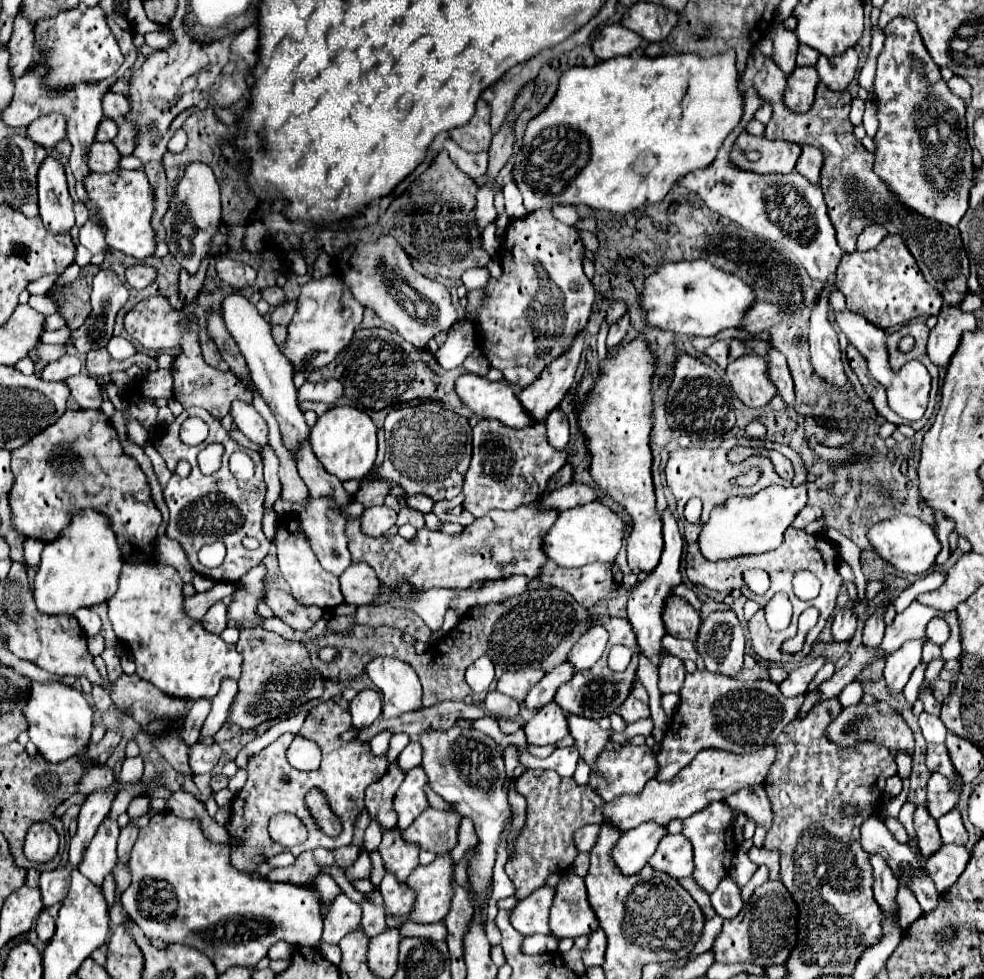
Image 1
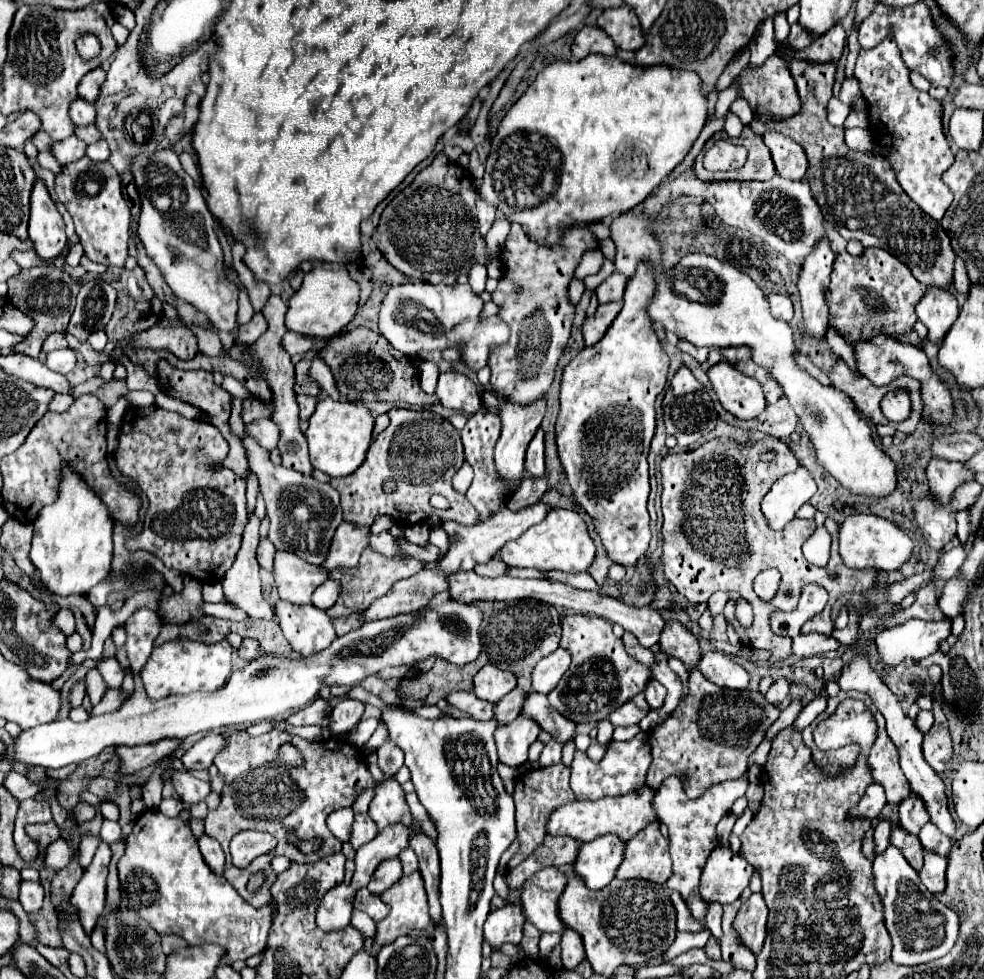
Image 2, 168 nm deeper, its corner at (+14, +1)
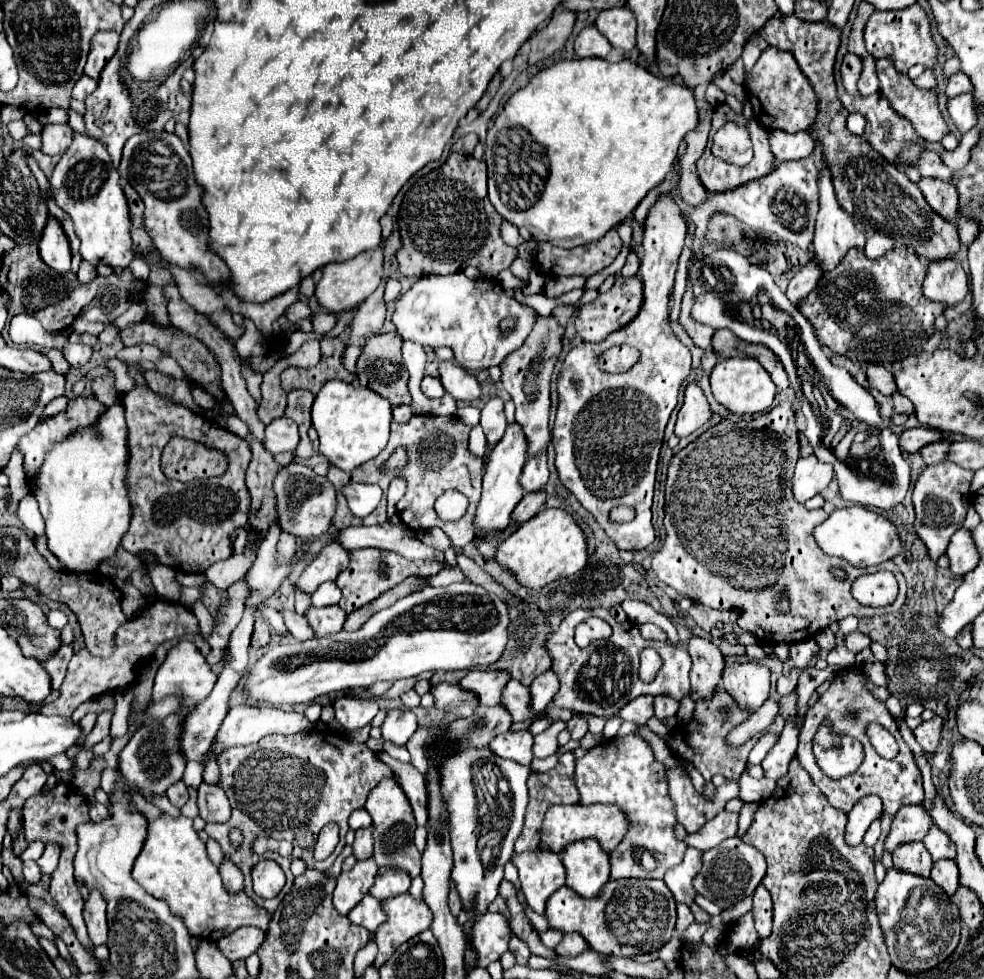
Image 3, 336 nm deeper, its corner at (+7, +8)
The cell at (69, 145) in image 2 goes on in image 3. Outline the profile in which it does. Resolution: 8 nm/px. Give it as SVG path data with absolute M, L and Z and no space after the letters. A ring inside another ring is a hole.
M48 124L42 130L42 152L44 154L64 154L74 138L74 130L68 124Z

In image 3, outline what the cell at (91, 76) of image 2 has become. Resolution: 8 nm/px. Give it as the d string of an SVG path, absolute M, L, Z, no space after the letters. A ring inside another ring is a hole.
M98 32L92 38L88 62L86 62L86 68L84 68L86 76L92 76L94 80L100 78L100 72L104 70L104 64L108 64L108 60L116 54L118 38L120 36L116 32Z

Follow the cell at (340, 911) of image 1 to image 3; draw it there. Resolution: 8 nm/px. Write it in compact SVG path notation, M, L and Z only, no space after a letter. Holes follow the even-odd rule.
M358 860L356 866L350 872L342 872L336 880L336 890L334 890L334 908L342 914L348 916L348 912L364 898L364 894L372 888L374 878L378 872L376 860Z

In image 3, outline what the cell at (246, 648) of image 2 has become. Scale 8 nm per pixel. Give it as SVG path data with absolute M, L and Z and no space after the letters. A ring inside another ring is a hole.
M258 618L256 624L254 624L252 646L254 646L254 648L262 648L262 646L268 644L268 640L270 640L270 628L268 628L268 624L266 624L262 618ZM258 642L260 642L260 644L258 644Z

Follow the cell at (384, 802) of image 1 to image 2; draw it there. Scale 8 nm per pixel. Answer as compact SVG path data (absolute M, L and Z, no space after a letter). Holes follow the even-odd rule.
M367 813L355 815L355 821L351 827L351 839L349 839L353 849L359 849L367 841L371 841L375 835L377 835L377 825L369 819L369 815Z

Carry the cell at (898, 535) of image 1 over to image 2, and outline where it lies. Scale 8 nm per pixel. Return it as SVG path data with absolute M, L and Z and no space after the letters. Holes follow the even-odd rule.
M849 515L839 525L839 555L843 563L851 569L877 569L877 571L897 571L913 553L913 541L909 535L893 525L891 521L877 515Z

